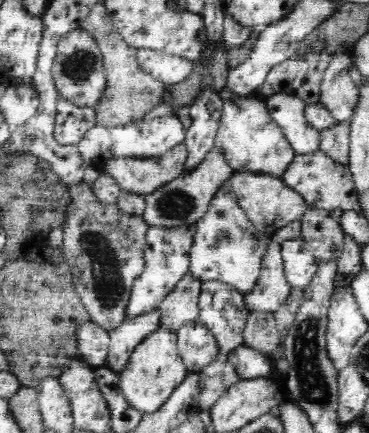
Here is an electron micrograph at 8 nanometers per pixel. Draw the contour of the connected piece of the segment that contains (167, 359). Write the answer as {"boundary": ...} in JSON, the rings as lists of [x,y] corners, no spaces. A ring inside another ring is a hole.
{"boundary":[[[159,328],[132,352],[126,370],[120,375],[121,391],[132,409],[143,416],[152,415],[165,405],[188,374],[177,347],[177,333]]]}

